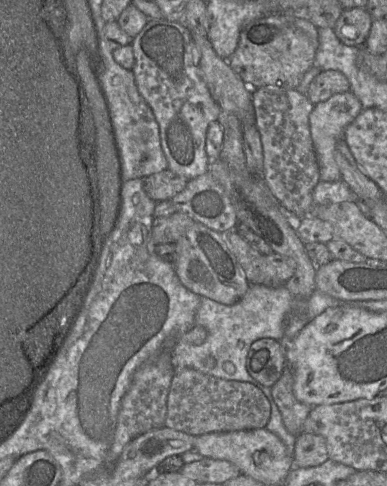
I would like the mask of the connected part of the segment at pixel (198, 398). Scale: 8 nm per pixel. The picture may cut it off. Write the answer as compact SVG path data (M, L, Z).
M191 368L175 372L167 398L165 426L199 436L211 432L229 432L265 428L271 416L271 404L255 385L231 381Z

